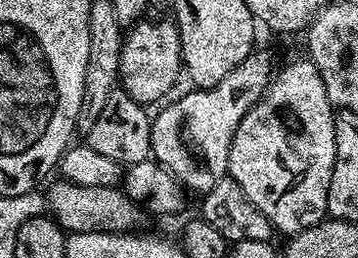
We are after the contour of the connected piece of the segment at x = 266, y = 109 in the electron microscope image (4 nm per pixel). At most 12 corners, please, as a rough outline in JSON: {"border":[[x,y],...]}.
{"border":[[308,57],[272,75],[228,177],[292,236],[326,221],[333,106]]}

